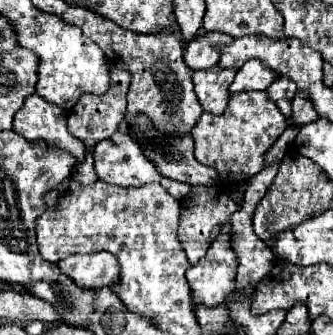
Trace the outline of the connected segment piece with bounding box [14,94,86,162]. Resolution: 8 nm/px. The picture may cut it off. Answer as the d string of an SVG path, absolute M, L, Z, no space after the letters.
M28 96L24 106L14 116L16 132L22 134L30 142L44 142L48 148L58 148L68 152L76 162L86 156L86 144L82 140L70 136L68 130L68 114L46 100L42 96Z

